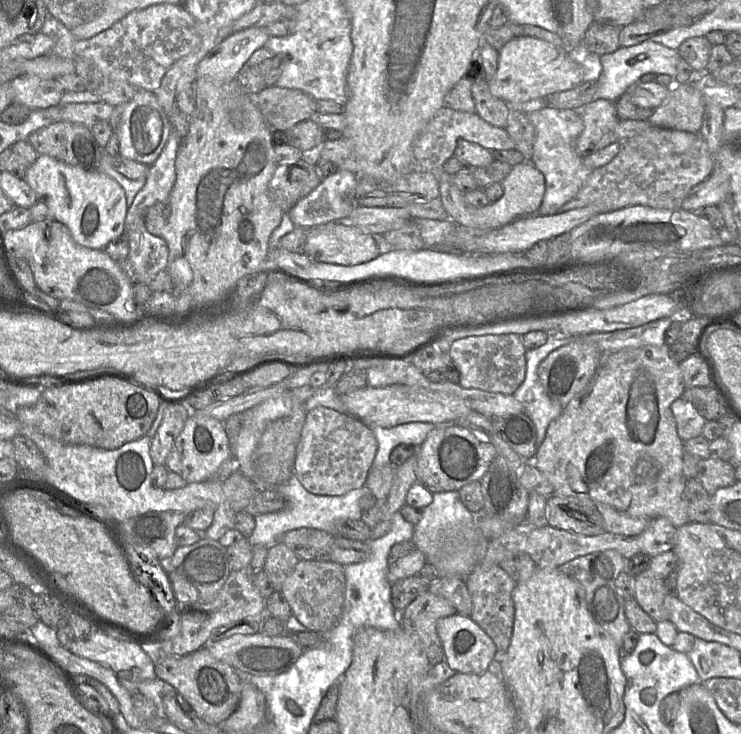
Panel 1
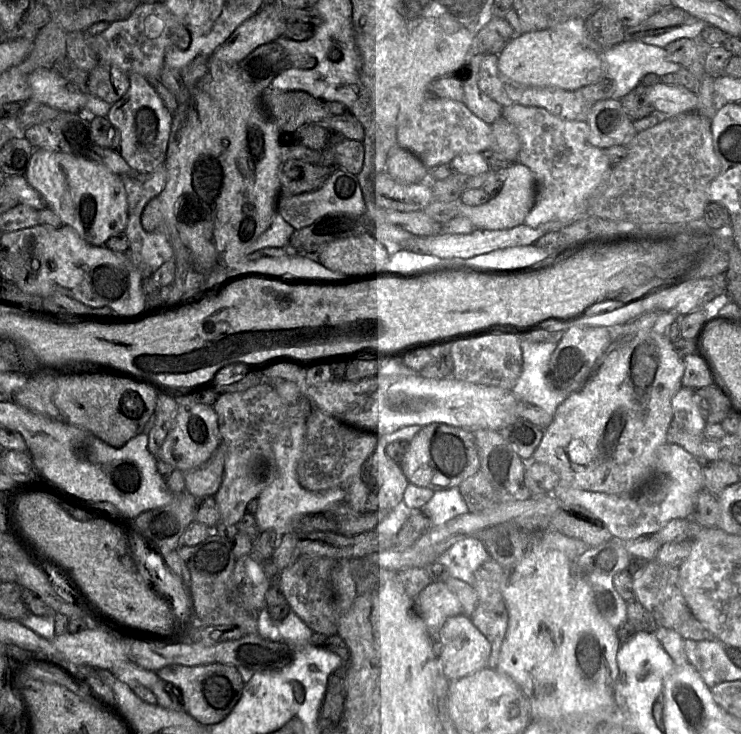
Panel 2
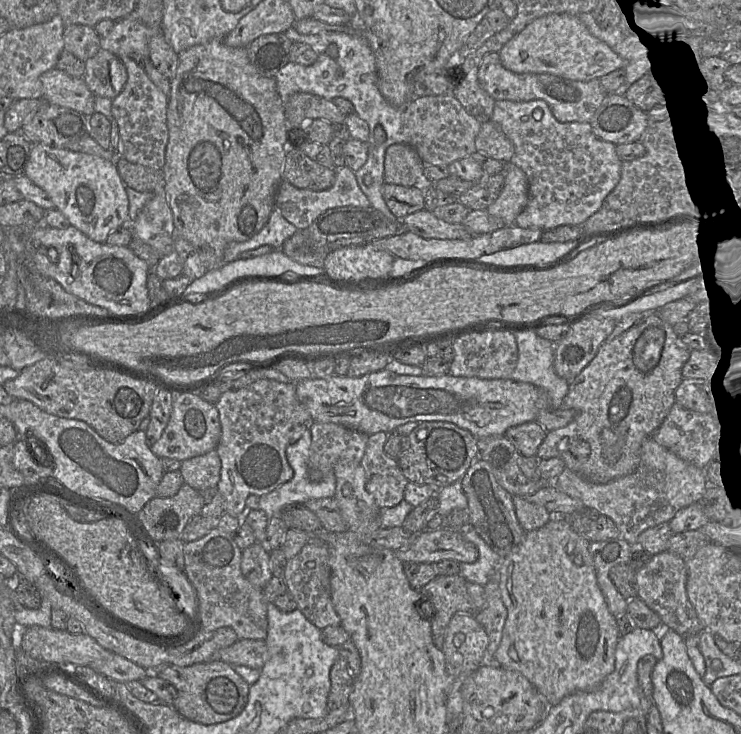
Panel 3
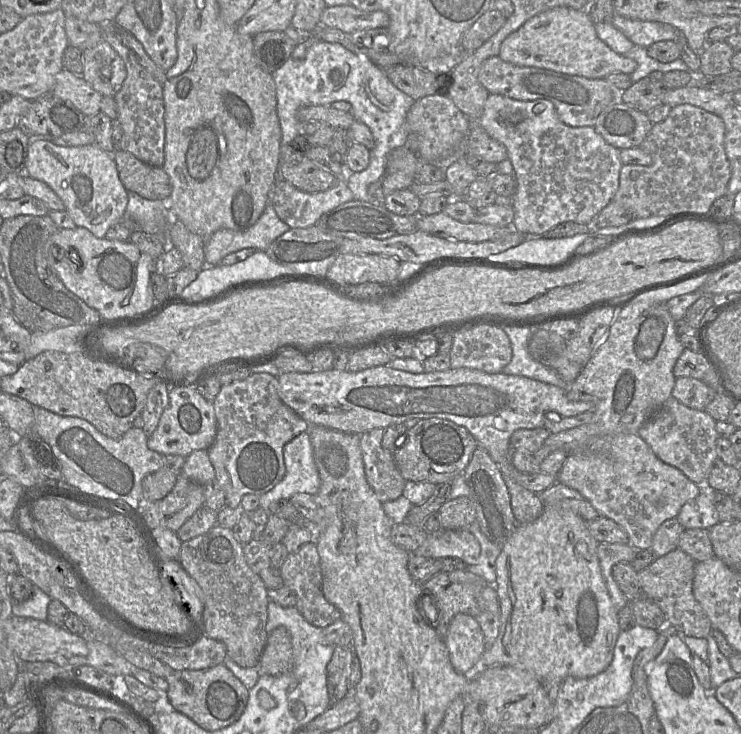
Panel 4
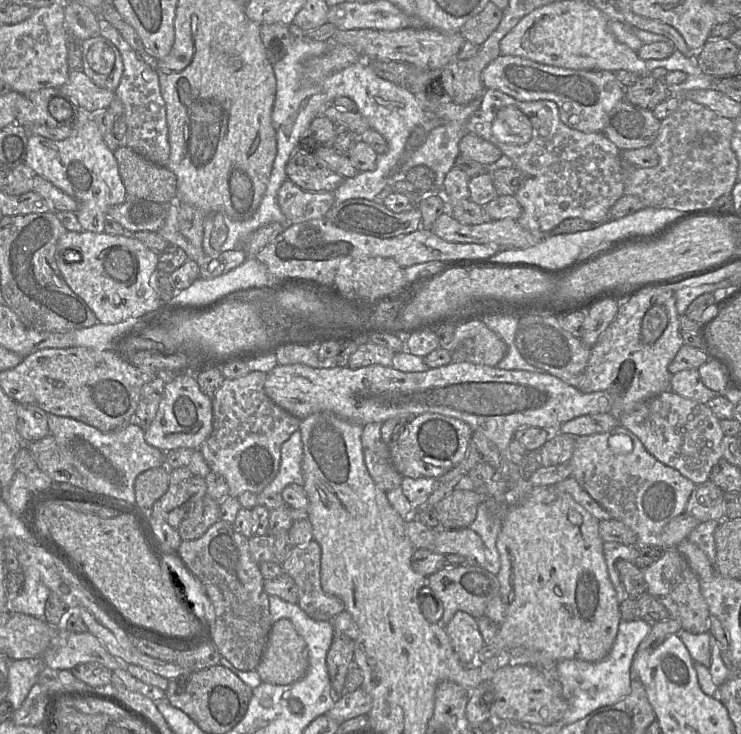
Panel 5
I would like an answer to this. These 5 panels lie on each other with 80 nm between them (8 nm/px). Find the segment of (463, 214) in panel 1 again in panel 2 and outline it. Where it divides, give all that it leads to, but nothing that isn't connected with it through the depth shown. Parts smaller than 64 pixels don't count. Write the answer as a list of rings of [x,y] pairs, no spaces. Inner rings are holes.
[[[513,162],[504,172],[503,182],[504,185],[501,193],[486,204],[469,206],[464,204],[460,199],[456,200],[459,216],[468,218],[476,229],[507,229],[522,224],[535,204],[535,175],[527,166],[519,162]]]

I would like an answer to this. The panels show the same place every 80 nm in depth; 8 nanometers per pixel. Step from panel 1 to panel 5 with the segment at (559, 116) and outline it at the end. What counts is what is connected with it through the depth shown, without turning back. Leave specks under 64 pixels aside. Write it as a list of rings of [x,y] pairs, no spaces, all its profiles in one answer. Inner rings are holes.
[[[485,89],[481,95],[481,105],[467,120],[466,129],[468,134],[475,134],[496,145],[504,155],[512,160],[514,166],[524,173],[525,182],[515,197],[522,208],[522,214],[517,220],[528,230],[550,232],[568,218],[581,218],[592,224],[602,224],[608,221],[611,207],[624,195],[621,150],[602,132],[584,133],[566,126],[560,120],[558,107],[553,101],[519,101],[499,90]],[[504,106],[515,106],[529,118],[532,135],[527,143],[523,145],[505,144],[494,136],[492,123],[497,112]]]

